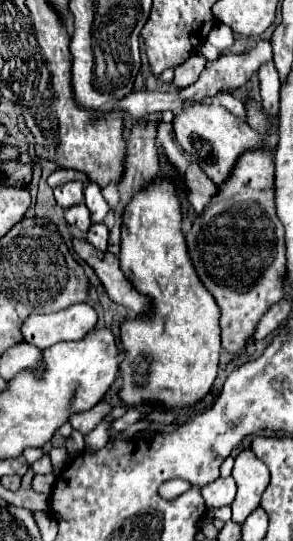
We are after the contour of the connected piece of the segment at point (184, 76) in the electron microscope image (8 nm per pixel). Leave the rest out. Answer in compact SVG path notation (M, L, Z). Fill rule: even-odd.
M193 54L183 66L179 66L179 68L175 70L173 84L175 84L177 88L187 88L189 84L197 82L197 78L199 78L205 62L207 62L207 60L203 58L203 54Z

